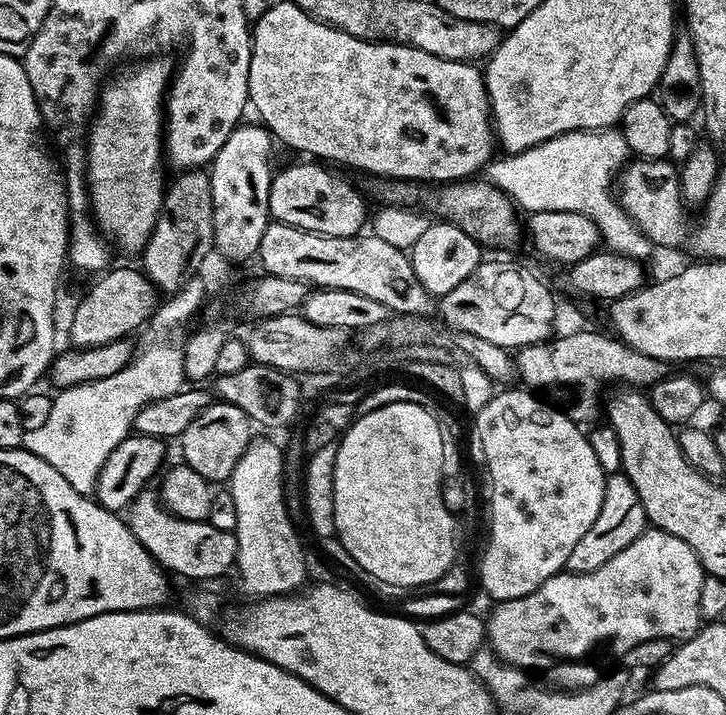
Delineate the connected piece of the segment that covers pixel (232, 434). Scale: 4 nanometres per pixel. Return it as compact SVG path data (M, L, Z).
M213 402L190 422L190 426L186 426L184 433L178 438L180 452L184 455L181 456L183 463L198 470L198 474L202 474L202 478L210 482L231 481L234 466L238 466L238 460L242 458L242 454L246 454L254 439L252 428L254 429L253 421L249 420L246 414L242 414L238 406Z

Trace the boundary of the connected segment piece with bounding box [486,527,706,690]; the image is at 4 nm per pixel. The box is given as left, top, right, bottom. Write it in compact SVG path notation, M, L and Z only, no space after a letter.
M649 527L626 550L618 550L610 562L589 572L567 570L551 576L538 590L522 598L502 600L486 616L486 644L507 664L539 674L549 685L560 690L588 688L600 681L601 669L596 669L592 655L605 644L616 658L621 658L631 647L650 639L668 639L683 642L697 632L702 623L700 602L705 570L698 562L698 554L690 550L682 538Z

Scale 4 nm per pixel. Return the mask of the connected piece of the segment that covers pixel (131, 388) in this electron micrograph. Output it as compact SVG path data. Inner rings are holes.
M156 340L148 344L144 349L133 355L131 362L118 374L110 374L110 378L98 378L94 382L79 384L73 388L59 389L52 396L50 415L46 417L46 423L38 430L30 430L24 433L23 447L33 452L38 458L50 462L74 490L85 494L95 493L98 474L102 466L106 466L106 458L110 458L110 450L118 446L133 431L132 423L142 410L150 402L158 398L170 398L170 394L178 394L185 387L186 377L184 374L184 346L176 340Z

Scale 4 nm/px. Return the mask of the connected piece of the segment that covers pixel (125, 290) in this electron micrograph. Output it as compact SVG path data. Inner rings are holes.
M139 267L116 268L105 271L92 284L92 289L81 298L72 312L68 336L77 348L106 346L106 342L131 337L139 324L151 318L158 308L158 289ZM113 271L113 272L112 272ZM101 279L101 280L100 280Z

